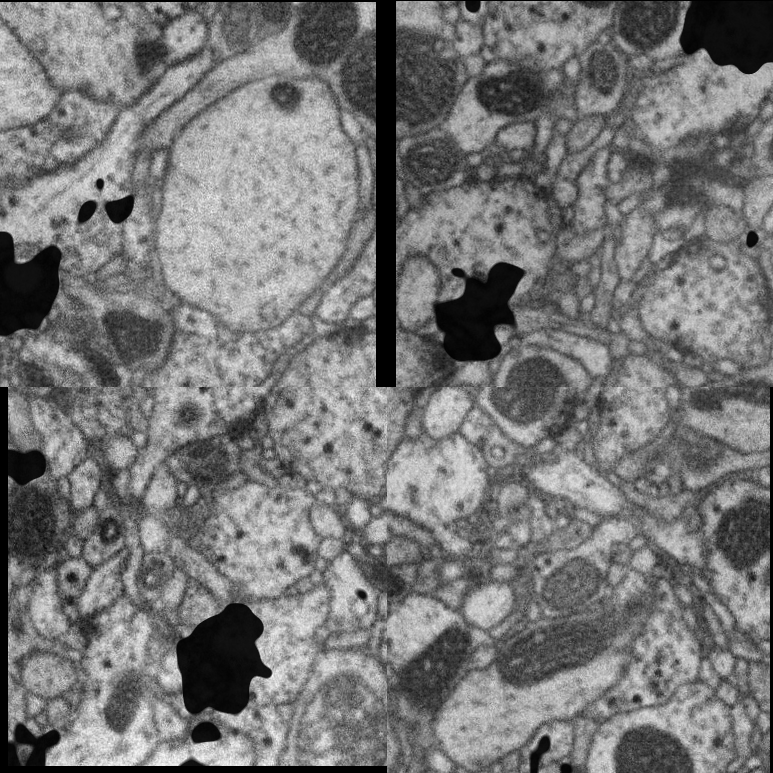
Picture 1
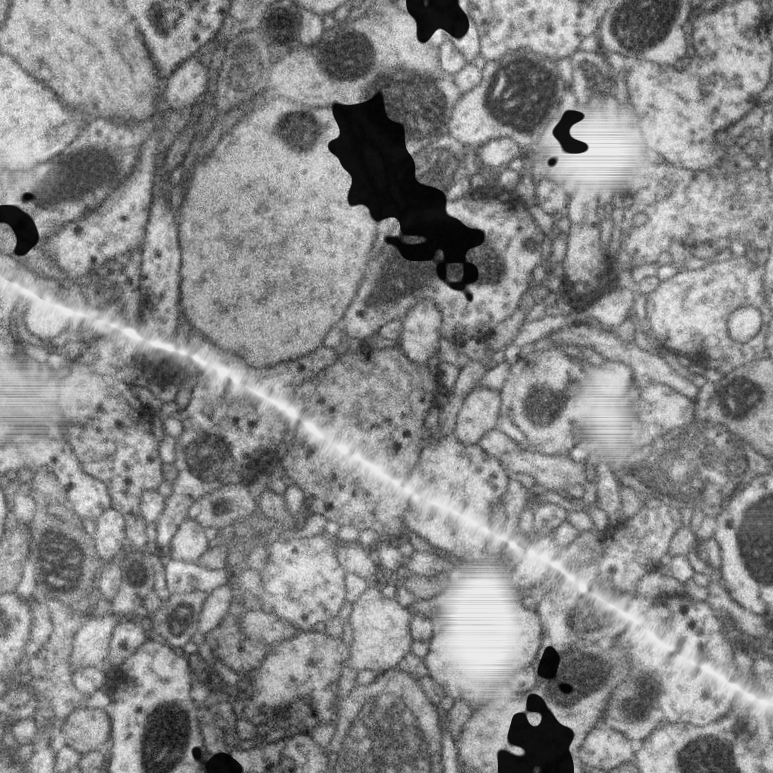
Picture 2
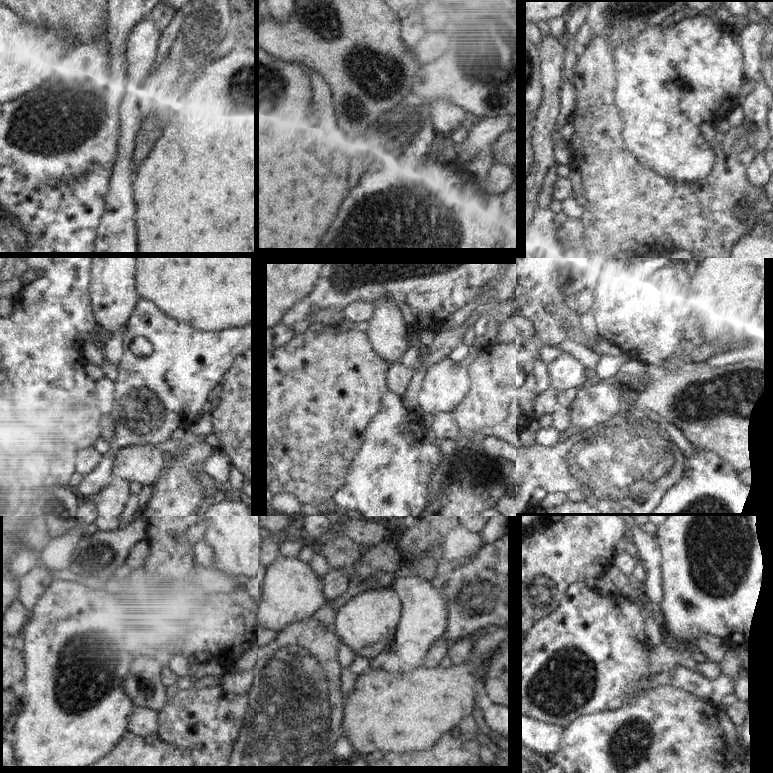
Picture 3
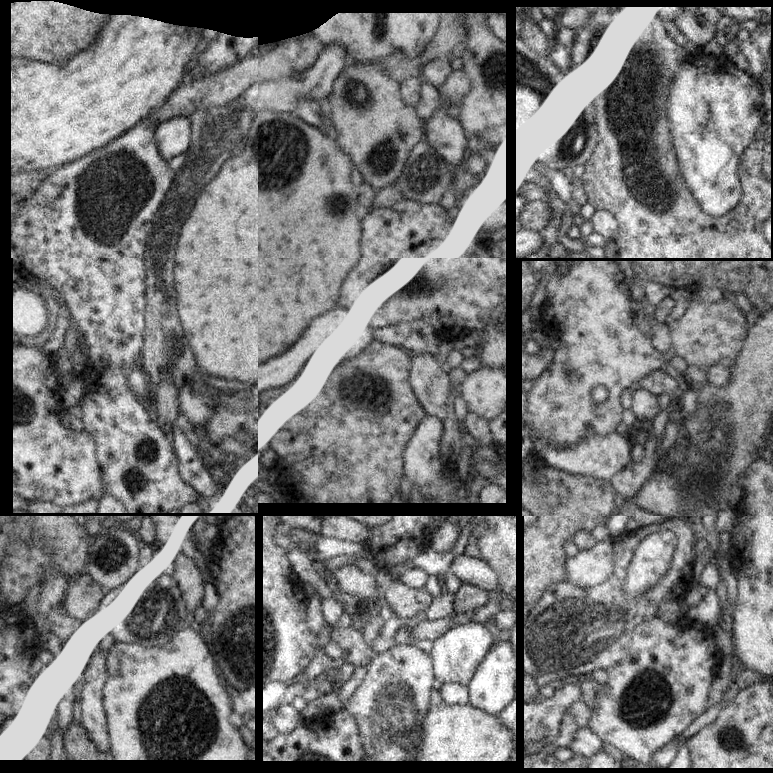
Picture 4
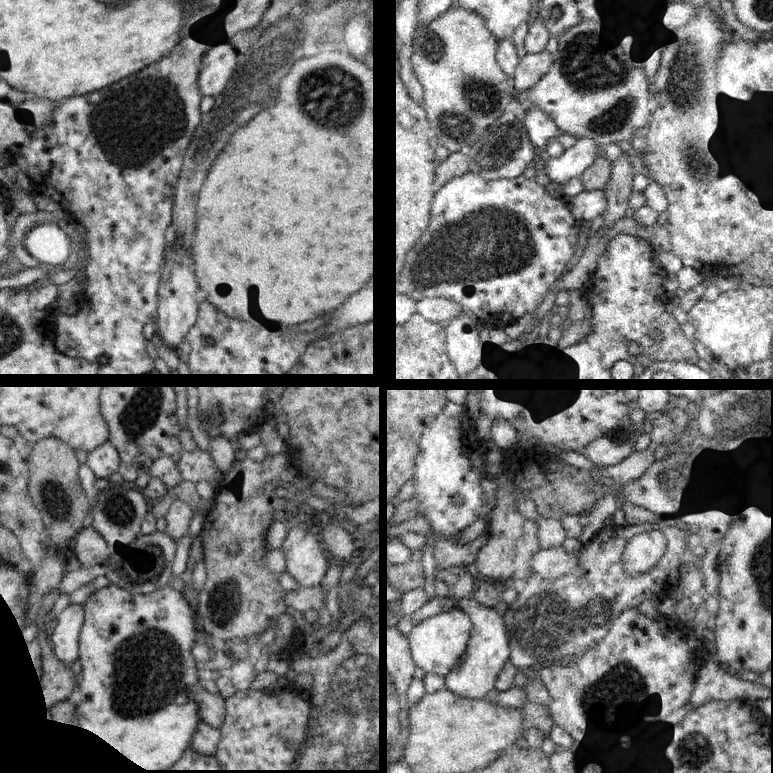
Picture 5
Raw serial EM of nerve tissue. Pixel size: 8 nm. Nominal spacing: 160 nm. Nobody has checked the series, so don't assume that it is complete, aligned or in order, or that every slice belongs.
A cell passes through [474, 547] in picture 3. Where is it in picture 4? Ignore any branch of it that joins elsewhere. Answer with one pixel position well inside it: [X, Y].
[589, 568]

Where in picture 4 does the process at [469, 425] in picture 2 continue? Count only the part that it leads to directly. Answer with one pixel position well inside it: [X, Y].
[486, 392]

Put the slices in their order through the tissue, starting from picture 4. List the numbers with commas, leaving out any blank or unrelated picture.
4, 5, 3, 2, 1

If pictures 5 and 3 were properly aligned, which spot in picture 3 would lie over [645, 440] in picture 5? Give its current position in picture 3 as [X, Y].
[568, 417]

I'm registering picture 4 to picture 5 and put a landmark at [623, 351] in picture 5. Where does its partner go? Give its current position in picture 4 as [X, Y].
[597, 373]

